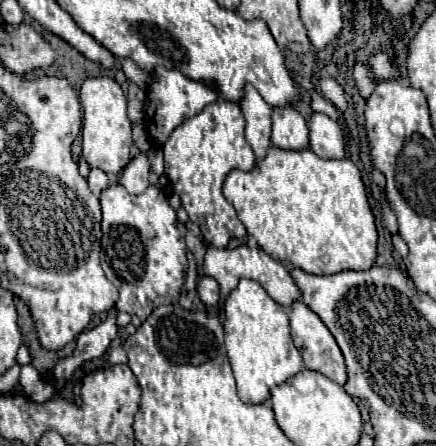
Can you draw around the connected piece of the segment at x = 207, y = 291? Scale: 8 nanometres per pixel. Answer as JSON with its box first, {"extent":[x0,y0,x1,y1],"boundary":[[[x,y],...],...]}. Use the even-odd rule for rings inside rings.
{"extent":[197,277,219,307],"boundary":[[[201,277],[197,283],[197,293],[199,299],[203,301],[205,307],[217,307],[219,303],[219,285],[213,277]]]}

